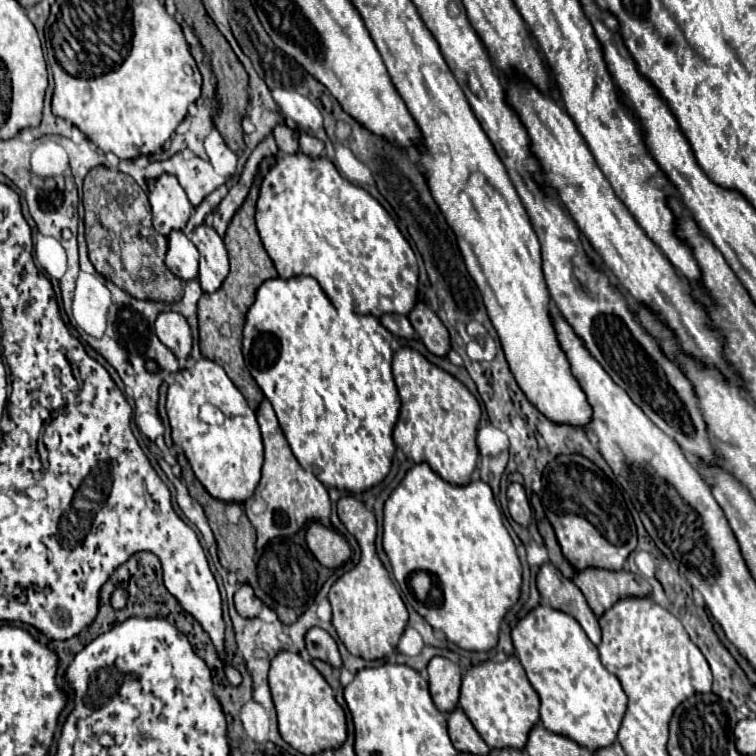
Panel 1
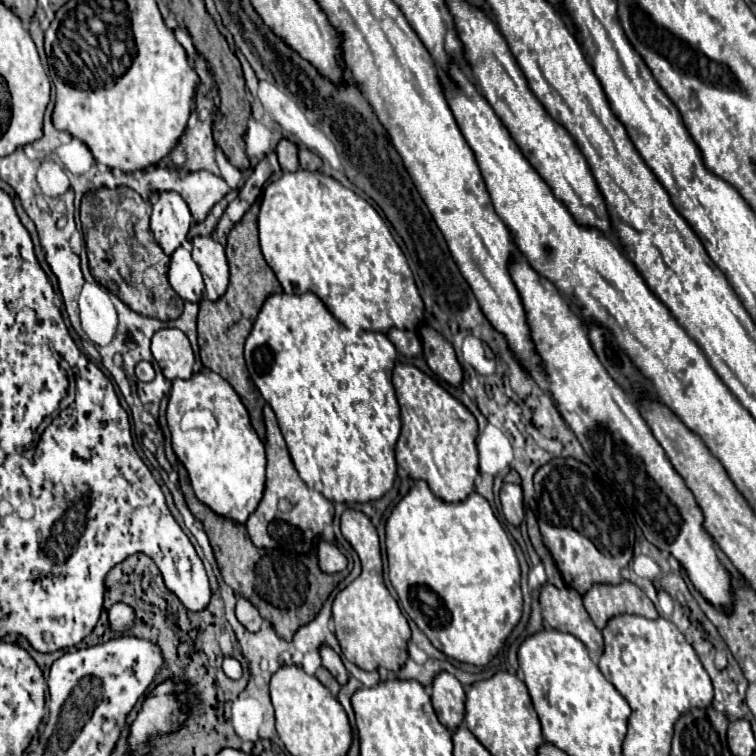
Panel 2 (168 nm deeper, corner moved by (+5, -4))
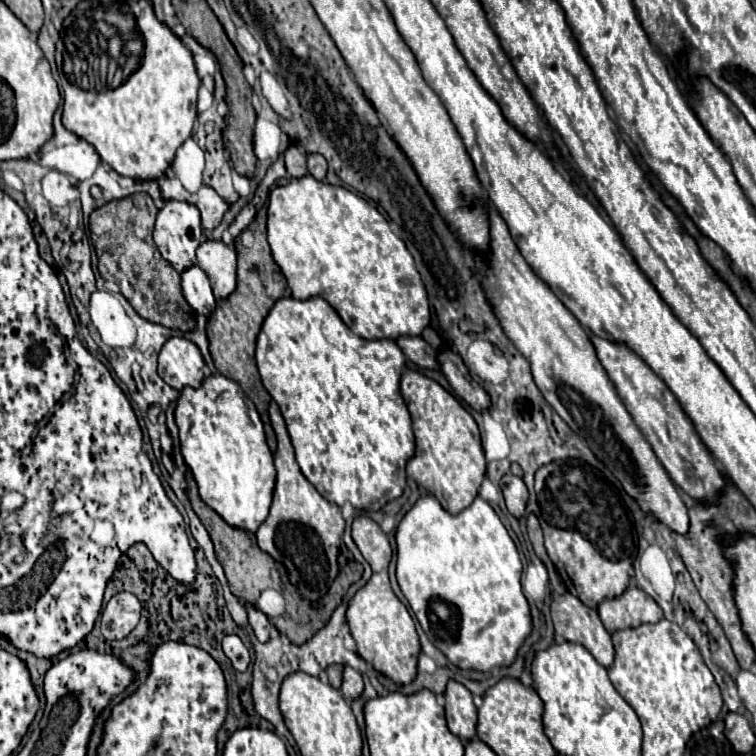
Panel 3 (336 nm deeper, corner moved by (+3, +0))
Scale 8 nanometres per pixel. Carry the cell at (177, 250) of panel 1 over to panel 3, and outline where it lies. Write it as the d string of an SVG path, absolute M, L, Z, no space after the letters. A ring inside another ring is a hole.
M192 266L182 274L182 294L184 294L186 302L198 314L210 316L216 308L216 298L212 294L210 280L198 266Z

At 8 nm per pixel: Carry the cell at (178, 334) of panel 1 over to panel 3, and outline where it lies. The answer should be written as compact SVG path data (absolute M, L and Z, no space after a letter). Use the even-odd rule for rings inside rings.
M182 336L170 338L158 356L158 376L174 390L186 386L200 388L204 380L204 358L198 346Z

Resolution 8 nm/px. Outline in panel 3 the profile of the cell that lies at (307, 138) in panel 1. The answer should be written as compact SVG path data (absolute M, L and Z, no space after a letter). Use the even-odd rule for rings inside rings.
M310 154L308 156L308 172L316 180L326 180L326 170L328 170L328 164L326 164L324 156L320 156L320 154Z

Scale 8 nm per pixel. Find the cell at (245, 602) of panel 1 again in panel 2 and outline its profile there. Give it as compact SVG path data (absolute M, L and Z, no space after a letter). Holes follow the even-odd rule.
M238 596L236 618L238 618L238 622L240 622L246 630L250 630L250 632L258 632L258 630L260 630L262 616L260 616L258 610L256 610L248 600L244 600L242 596Z

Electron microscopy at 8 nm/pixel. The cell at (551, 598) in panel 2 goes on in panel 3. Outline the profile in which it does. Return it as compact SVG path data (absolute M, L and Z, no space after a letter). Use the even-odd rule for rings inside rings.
M556 594L550 610L552 610L554 630L560 640L584 646L604 668L612 666L614 648L610 632L602 626L596 610L584 606L572 594L564 596Z

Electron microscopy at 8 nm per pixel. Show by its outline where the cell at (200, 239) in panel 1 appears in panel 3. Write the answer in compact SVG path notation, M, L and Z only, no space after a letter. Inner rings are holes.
M208 240L196 250L198 266L210 278L216 298L226 298L236 288L236 250L224 242Z

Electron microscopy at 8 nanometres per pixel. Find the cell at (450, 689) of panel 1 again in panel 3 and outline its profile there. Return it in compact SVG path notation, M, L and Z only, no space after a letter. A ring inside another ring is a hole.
M450 680L446 694L446 720L450 732L454 732L462 742L468 742L476 736L474 724L478 722L478 710L474 706L470 690L466 690L460 682Z

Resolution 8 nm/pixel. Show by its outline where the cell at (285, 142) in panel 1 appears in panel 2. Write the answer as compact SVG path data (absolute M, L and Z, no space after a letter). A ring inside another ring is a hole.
M282 138L276 146L276 154L278 154L278 162L282 166L282 170L294 172L300 164L298 164L298 146L286 138Z

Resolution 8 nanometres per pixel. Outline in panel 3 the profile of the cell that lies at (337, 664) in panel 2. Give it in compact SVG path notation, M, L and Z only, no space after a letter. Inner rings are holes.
M346 666L346 668L344 668L344 682L342 682L340 692L342 692L344 698L356 700L356 698L364 692L364 682L362 682L360 672L356 672L354 668Z

